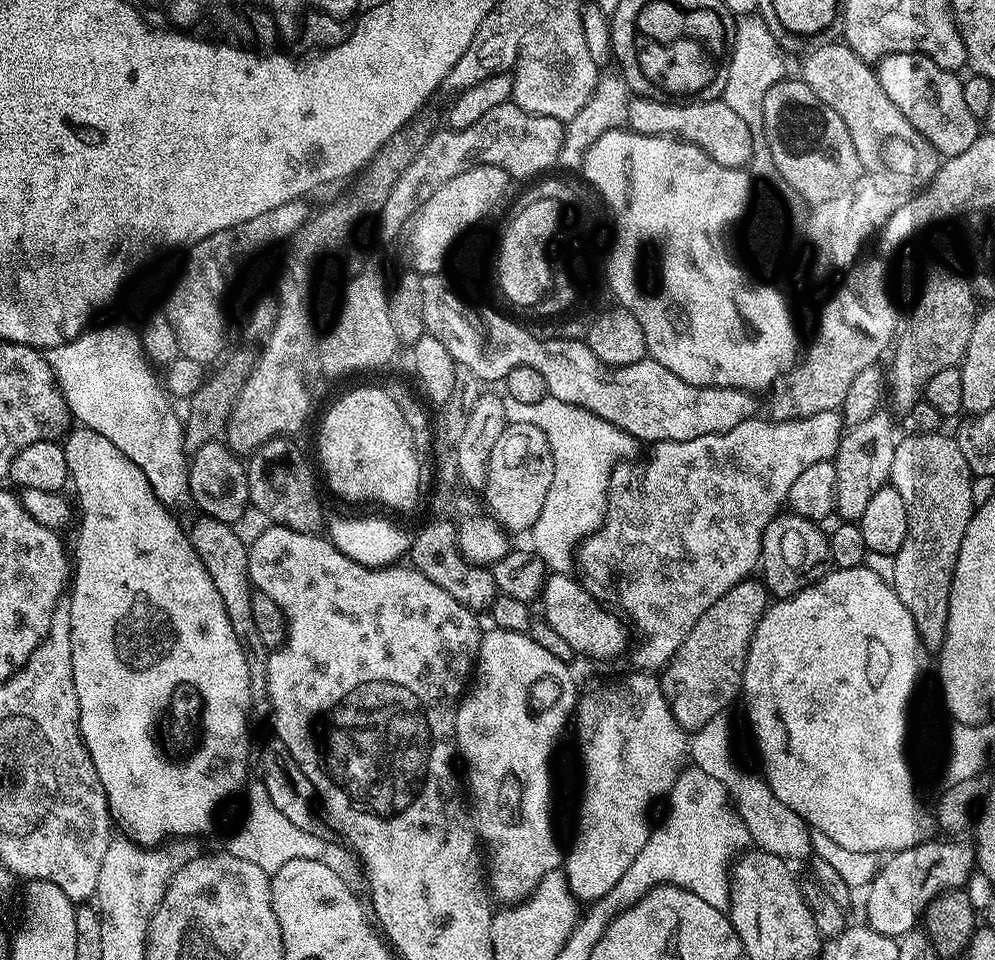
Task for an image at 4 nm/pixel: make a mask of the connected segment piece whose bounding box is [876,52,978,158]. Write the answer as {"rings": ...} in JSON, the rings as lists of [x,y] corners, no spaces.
{"rings":[[[899,52],[883,57],[876,68],[876,77],[890,102],[902,110],[906,122],[934,146],[941,157],[970,150],[978,135],[978,118],[970,114],[962,94],[962,80],[955,72],[942,70],[923,52]]]}

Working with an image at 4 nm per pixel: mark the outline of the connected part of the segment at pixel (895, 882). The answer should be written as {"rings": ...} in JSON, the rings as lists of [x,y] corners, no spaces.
{"rings":[[[915,844],[912,848],[891,853],[885,860],[888,861],[877,867],[876,877],[866,889],[868,901],[864,904],[864,912],[871,928],[893,938],[913,931],[934,898],[944,892],[963,889],[972,872],[974,876],[974,852],[964,844]]]}

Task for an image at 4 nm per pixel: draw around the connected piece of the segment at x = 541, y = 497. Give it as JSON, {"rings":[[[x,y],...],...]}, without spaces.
{"rings":[[[509,423],[490,456],[488,477],[482,489],[488,503],[487,511],[505,532],[527,533],[534,522],[538,522],[538,514],[542,514],[550,482],[554,482],[554,454],[550,450],[550,442],[546,442],[546,434],[542,434],[538,426]]]}

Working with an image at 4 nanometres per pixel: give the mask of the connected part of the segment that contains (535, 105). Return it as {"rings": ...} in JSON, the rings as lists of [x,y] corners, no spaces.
{"rings":[[[572,2],[565,3],[563,8],[546,18],[540,27],[524,41],[516,59],[516,66],[512,69],[512,98],[511,103],[516,104],[522,111],[532,116],[549,116],[555,120],[567,121],[590,102],[590,94],[594,94],[598,66],[594,58],[590,58],[590,49],[586,47],[586,34],[582,34],[581,9],[575,8]]]}

